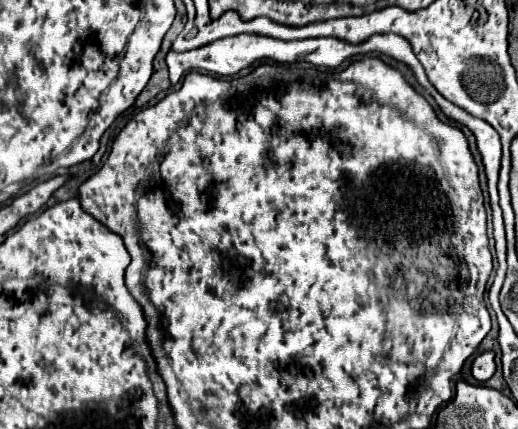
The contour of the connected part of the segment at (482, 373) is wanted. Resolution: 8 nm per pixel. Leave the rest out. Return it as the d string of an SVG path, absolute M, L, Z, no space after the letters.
M484 352L484 354L476 356L476 360L474 360L474 364L472 364L472 376L474 376L478 382L486 382L494 372L496 372L494 352Z

